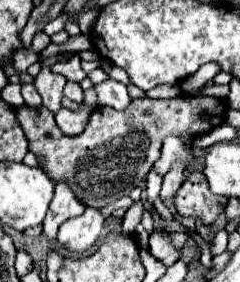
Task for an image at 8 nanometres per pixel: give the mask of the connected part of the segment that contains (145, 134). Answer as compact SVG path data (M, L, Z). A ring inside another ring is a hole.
M176 97L176 99L134 99L126 111L96 107L88 127L74 137L58 131L54 113L46 107L18 107L16 119L28 139L28 151L38 157L44 173L54 181L66 181L74 195L94 209L128 195L152 165L160 159L162 139L166 135L198 137L222 123L224 103L216 97Z

